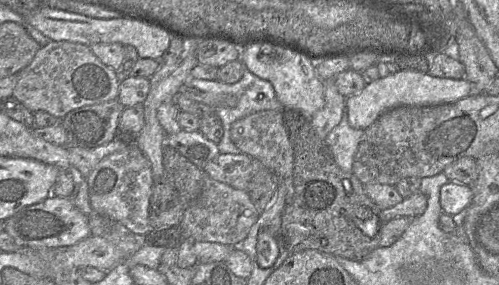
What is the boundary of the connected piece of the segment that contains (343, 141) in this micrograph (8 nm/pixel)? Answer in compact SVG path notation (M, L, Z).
M344 106L340 123L324 139L342 171L352 172L354 157L363 134L364 130L354 129L349 125Z

